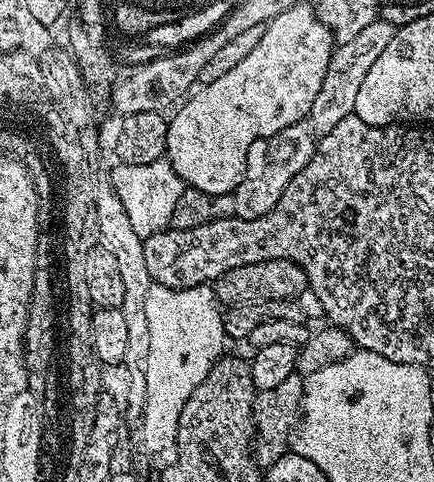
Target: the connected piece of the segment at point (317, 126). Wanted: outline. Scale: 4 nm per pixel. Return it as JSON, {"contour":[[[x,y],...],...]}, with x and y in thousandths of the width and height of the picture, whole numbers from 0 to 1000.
{"contour":[[[869,39],[853,48],[853,56],[834,56],[834,64],[816,73],[816,81],[786,85],[767,100],[765,120],[751,139],[751,164],[742,164],[742,180],[733,180],[733,197],[707,241],[717,266],[730,278],[744,280],[770,272],[776,255],[788,255],[788,247],[818,237],[816,205],[825,205],[825,187],[834,183],[834,170],[843,166],[853,139],[862,139],[871,114],[880,114],[899,81],[908,81],[912,62],[915,54]]]}

